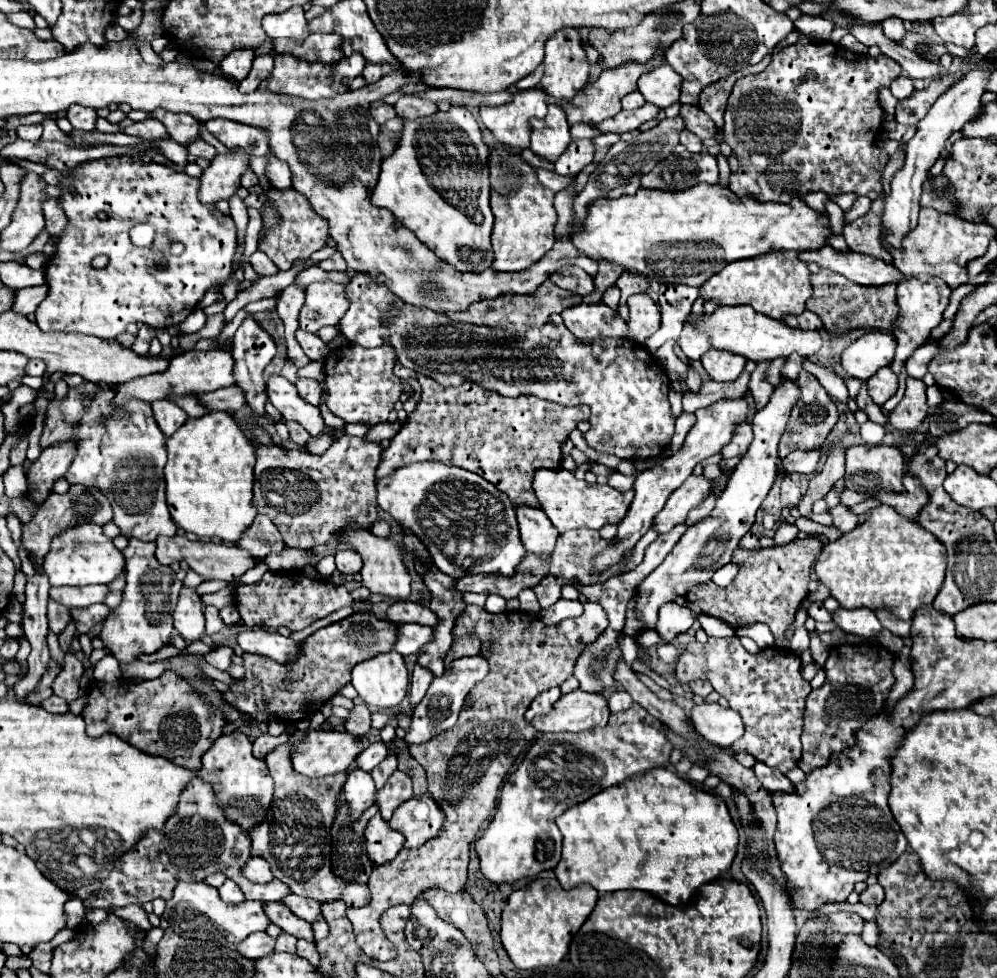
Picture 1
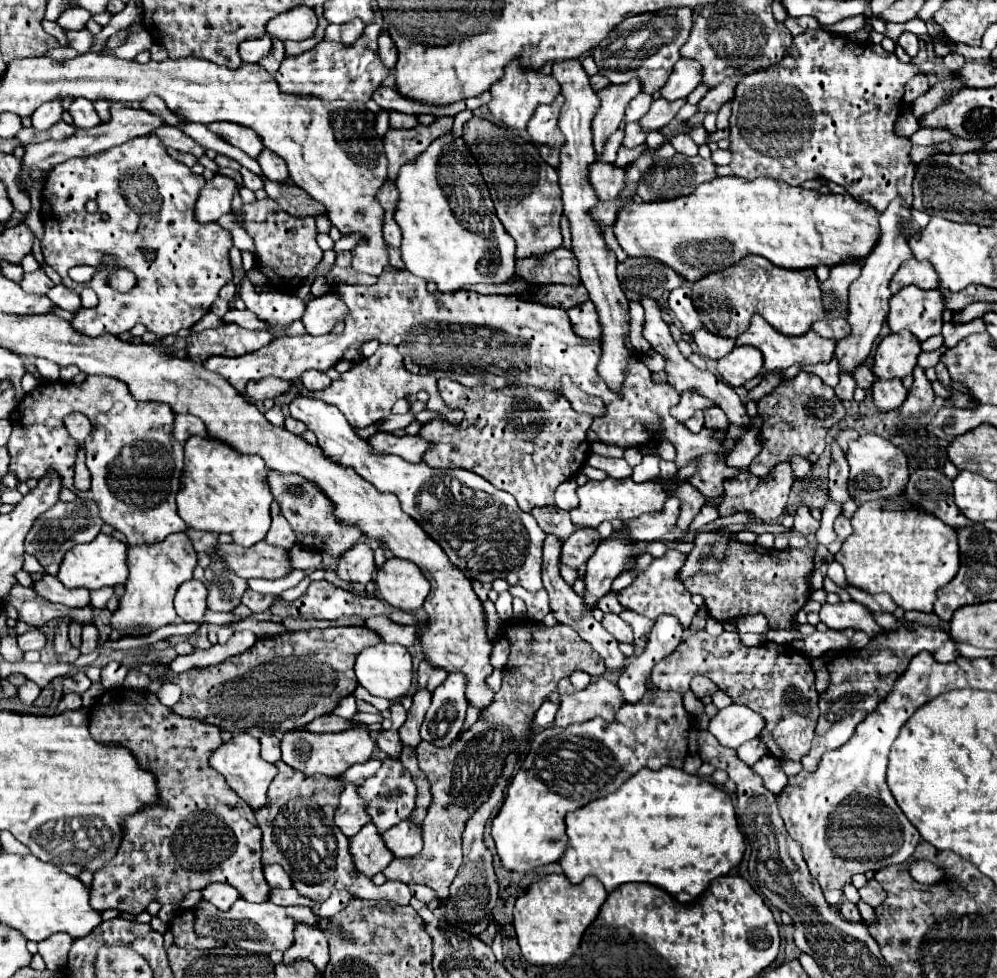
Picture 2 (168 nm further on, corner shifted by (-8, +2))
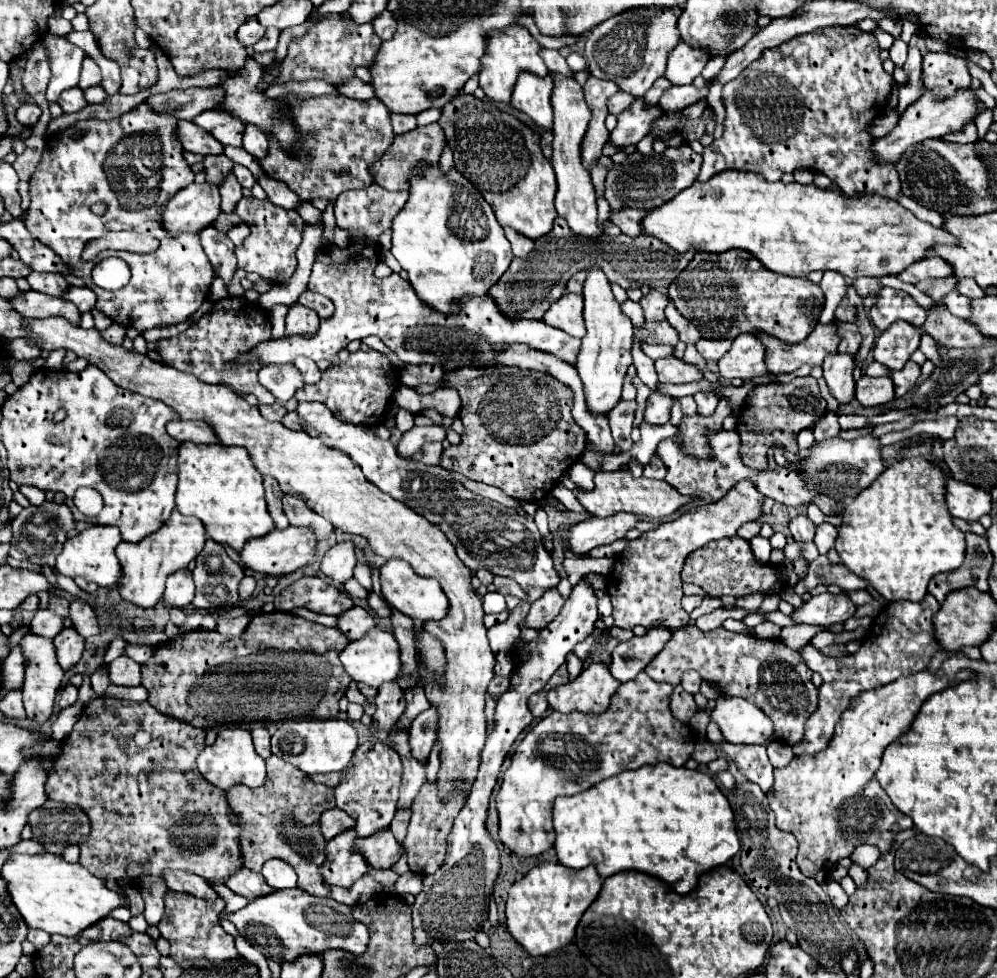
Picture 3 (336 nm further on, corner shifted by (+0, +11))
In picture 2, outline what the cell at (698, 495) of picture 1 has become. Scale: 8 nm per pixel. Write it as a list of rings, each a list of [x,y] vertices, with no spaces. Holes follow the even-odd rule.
[[[670,496],[660,512],[654,512],[652,516],[640,516],[638,520],[622,522],[630,530],[630,538],[638,544],[650,542],[650,540],[662,540],[674,526],[680,514],[680,500],[676,496]]]

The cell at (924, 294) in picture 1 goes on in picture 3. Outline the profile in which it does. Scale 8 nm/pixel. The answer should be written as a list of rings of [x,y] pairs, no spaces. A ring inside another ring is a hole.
[[[882,287],[874,297],[874,305],[870,307],[870,319],[880,331],[888,329],[898,319],[908,321],[914,327],[922,327],[926,321],[926,311],[908,293]]]

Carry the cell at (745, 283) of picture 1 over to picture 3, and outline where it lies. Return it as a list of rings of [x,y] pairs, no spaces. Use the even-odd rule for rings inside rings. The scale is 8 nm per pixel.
[[[726,251],[722,255],[712,255],[712,257],[718,257],[718,259],[712,259],[712,263],[708,263],[706,267],[704,265],[700,265],[698,269],[686,267],[686,271],[682,271],[668,287],[668,299],[674,303],[674,307],[682,317],[694,323],[694,327],[702,333],[704,339],[732,341],[740,333],[752,333],[752,335],[766,333],[784,343],[800,343],[812,333],[824,307],[824,293],[818,285],[800,277],[786,279],[782,275],[770,275],[770,271],[766,271],[762,263],[758,263],[758,259],[754,259],[754,255],[750,255],[748,251]]]

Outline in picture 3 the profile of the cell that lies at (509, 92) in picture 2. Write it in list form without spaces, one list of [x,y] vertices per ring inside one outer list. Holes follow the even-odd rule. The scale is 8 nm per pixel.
[[[510,25],[502,31],[490,31],[486,35],[486,53],[482,57],[482,69],[480,69],[480,87],[486,91],[486,97],[508,105],[520,71],[530,71],[540,77],[548,73],[546,63],[540,57],[540,43],[522,25]]]

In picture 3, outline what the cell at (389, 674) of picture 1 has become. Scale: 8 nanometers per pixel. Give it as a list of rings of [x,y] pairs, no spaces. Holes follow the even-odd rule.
[[[374,627],[362,639],[348,643],[340,653],[340,661],[354,681],[370,687],[394,681],[402,665],[396,637],[380,627]]]

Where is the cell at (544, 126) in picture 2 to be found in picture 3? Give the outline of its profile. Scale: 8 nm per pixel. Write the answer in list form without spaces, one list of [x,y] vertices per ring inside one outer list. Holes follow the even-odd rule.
[[[522,71],[512,91],[512,105],[526,113],[536,125],[550,129],[552,127],[552,75],[538,77],[530,71]]]

